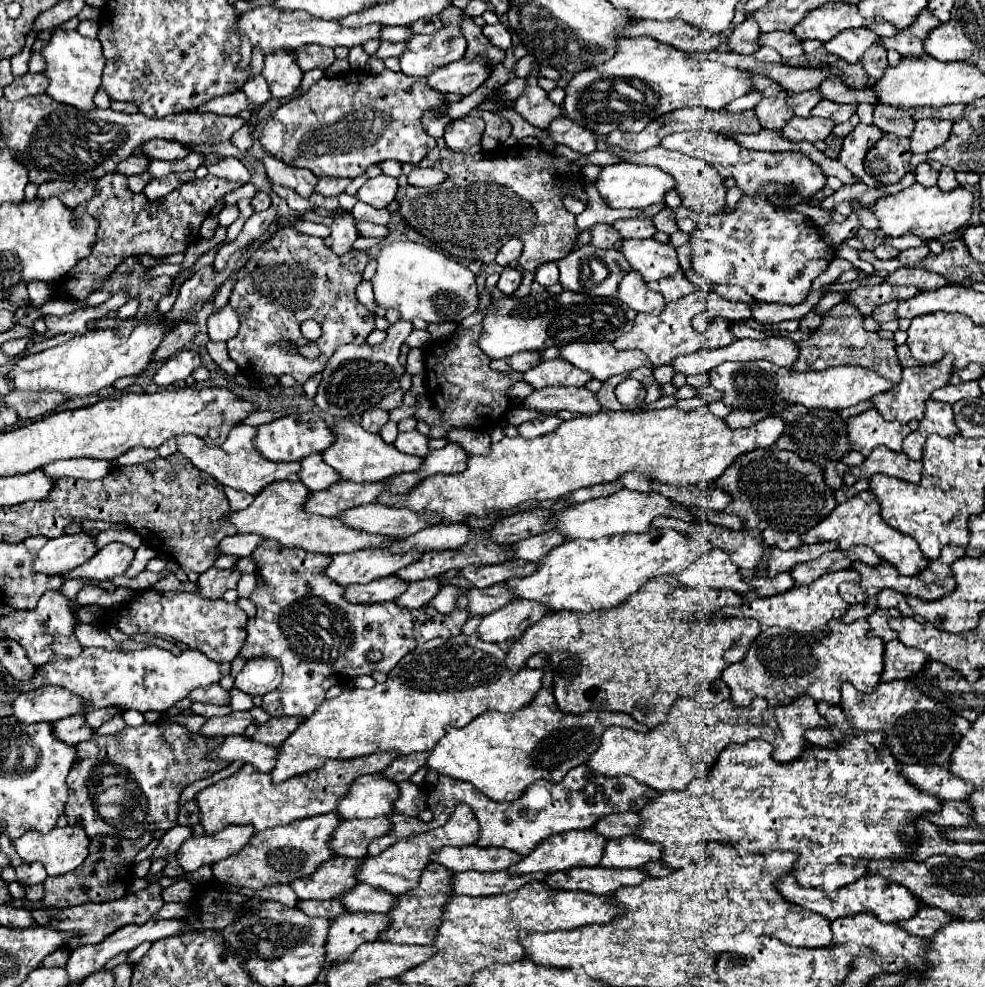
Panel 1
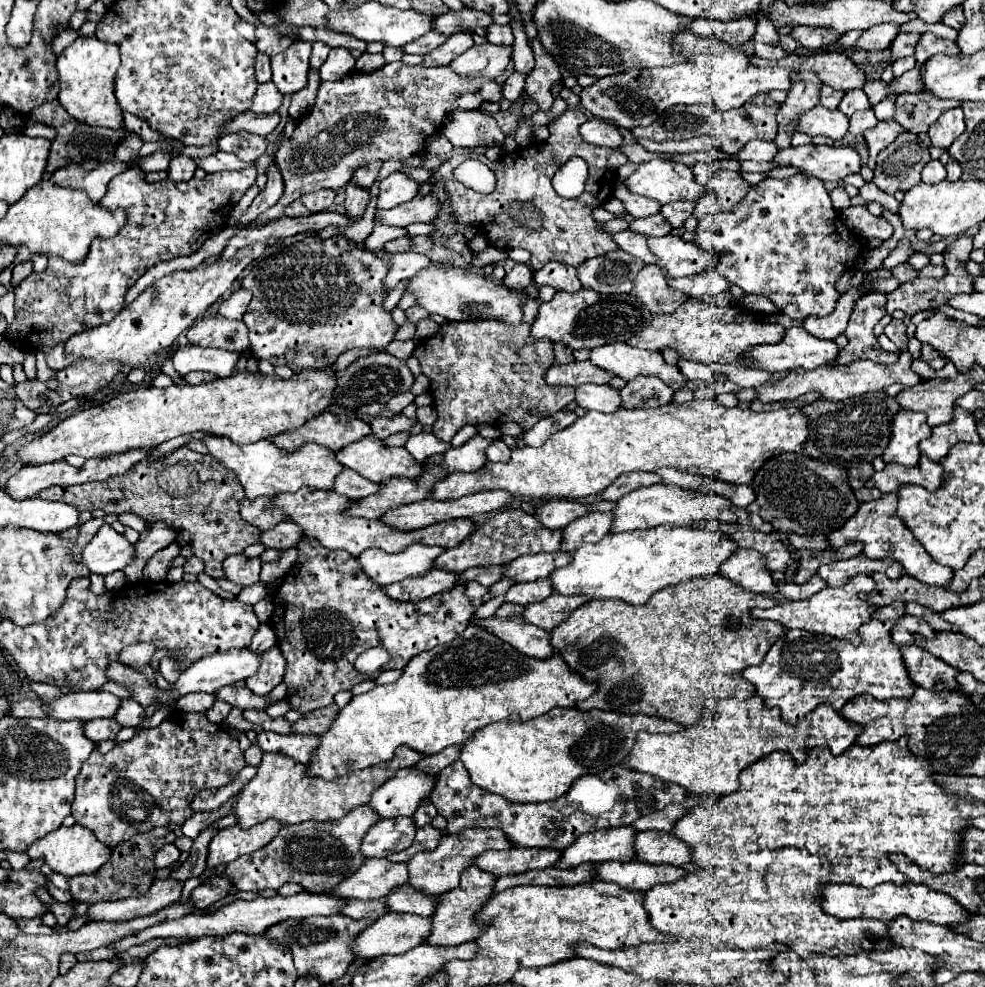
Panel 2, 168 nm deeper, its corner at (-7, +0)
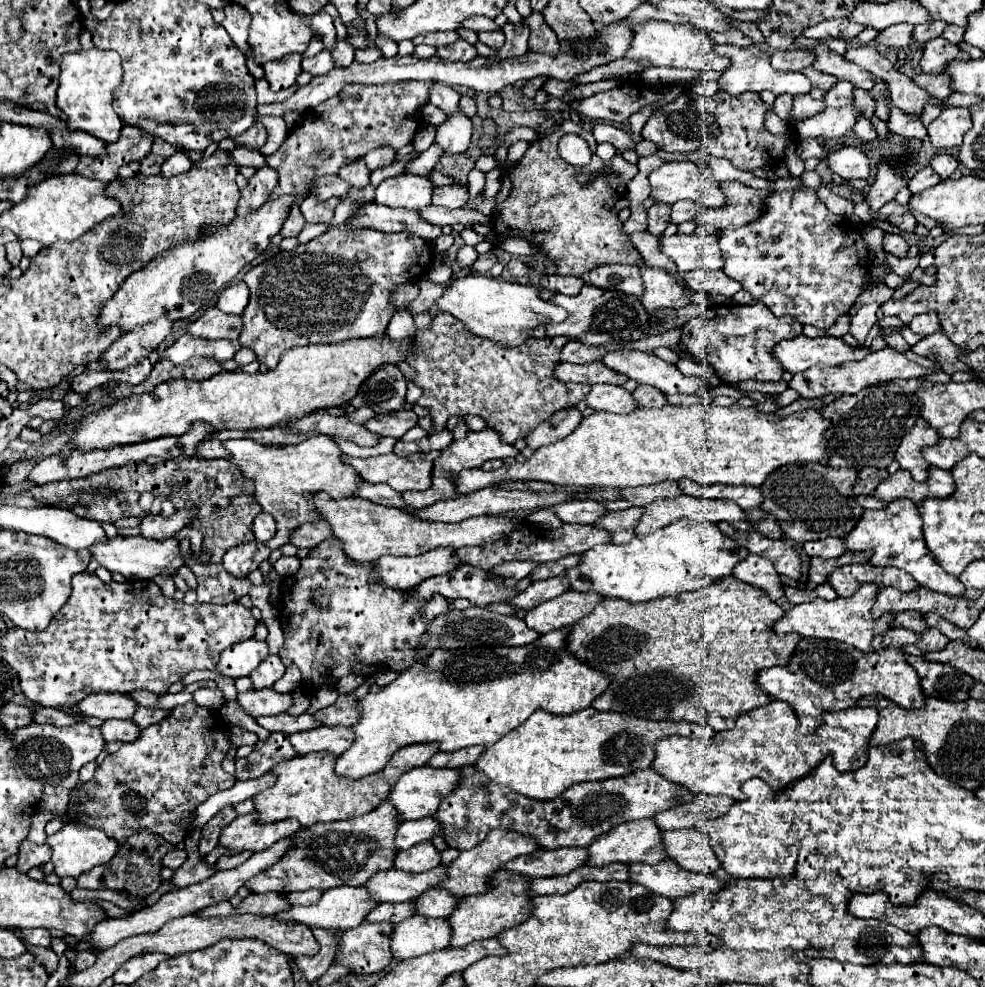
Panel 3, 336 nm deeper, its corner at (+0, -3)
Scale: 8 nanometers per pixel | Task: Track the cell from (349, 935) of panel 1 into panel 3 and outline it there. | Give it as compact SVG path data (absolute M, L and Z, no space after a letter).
M411 916L411 920L403 920L395 924L391 936L391 952L395 960L407 960L421 954L429 954L435 950L449 948L451 930L449 920L443 918L427 918L427 916Z

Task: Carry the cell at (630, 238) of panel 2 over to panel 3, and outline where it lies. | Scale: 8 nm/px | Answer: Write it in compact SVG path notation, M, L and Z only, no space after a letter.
M637 232L629 236L633 246L639 250L639 254L643 256L647 266L655 266L655 268L663 268L669 274L673 274L675 278L679 278L679 272L673 264L673 260L669 260L663 252L661 252L661 238L649 234L649 232Z

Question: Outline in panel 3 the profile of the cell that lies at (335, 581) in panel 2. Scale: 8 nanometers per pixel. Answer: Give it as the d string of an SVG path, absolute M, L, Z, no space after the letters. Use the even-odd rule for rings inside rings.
M329 538L323 544L315 546L309 556L301 560L301 568L295 576L287 578L281 588L281 600L285 606L283 612L283 632L285 632L285 644L279 652L279 658L285 666L291 662L299 666L303 682L311 684L313 688L321 686L335 686L341 676L347 674L361 674L361 676L373 676L383 670L395 670L403 672L415 662L417 644L421 632L425 632L427 624L449 610L449 602L443 596L431 596L431 600L419 600L411 594L411 590L393 590L387 588L373 572L373 562L355 562L351 560L345 550L341 548L343 542L337 538ZM323 588L331 596L331 608L317 610L311 604L313 590Z

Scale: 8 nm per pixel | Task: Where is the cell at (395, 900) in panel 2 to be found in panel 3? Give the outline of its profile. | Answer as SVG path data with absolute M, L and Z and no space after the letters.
M433 888L425 892L417 902L417 914L429 918L449 918L457 906L457 896L445 888Z

